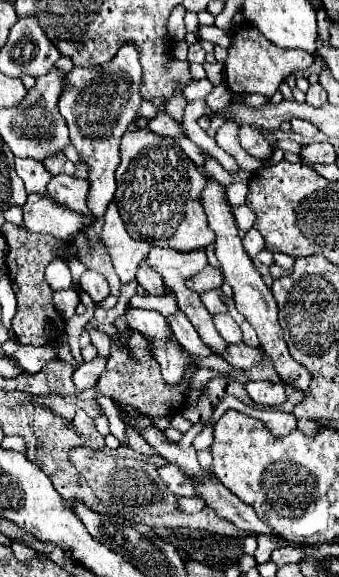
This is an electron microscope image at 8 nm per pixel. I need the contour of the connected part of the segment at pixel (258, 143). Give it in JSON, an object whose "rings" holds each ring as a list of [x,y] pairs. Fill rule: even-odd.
{"rings":[[[241,125],[239,127],[239,139],[241,139],[241,145],[243,145],[243,149],[249,153],[249,155],[253,155],[255,159],[261,159],[261,161],[265,161],[265,159],[269,159],[271,155],[273,155],[273,147],[271,147],[271,143],[259,133],[259,131],[255,131],[253,127],[249,127],[249,125]]]}

